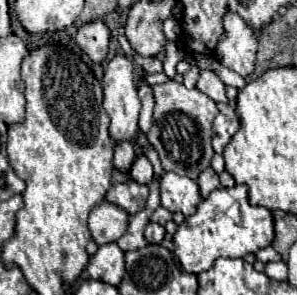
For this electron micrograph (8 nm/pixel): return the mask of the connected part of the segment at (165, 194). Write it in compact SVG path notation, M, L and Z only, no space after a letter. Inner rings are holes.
M176 173L162 175L160 195L162 195L162 207L166 207L170 213L182 213L184 217L194 215L202 199L198 185L192 179L180 177Z

